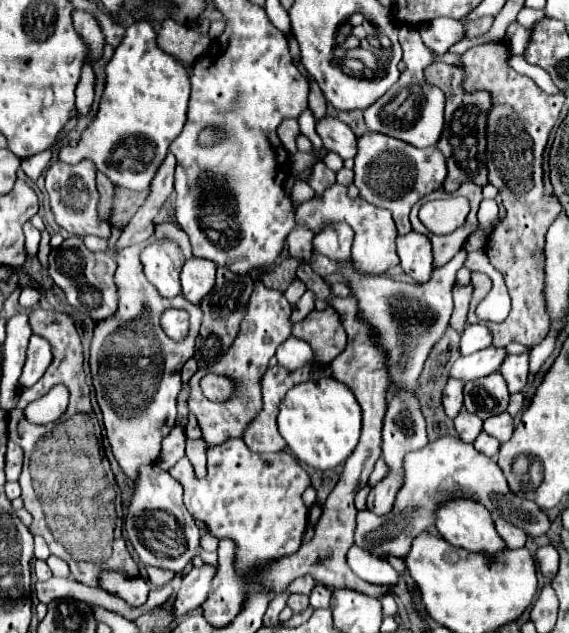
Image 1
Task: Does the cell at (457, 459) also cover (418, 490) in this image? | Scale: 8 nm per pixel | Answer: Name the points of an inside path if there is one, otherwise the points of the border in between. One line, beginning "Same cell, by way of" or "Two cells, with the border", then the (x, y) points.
Same cell, by way of (437, 470)

